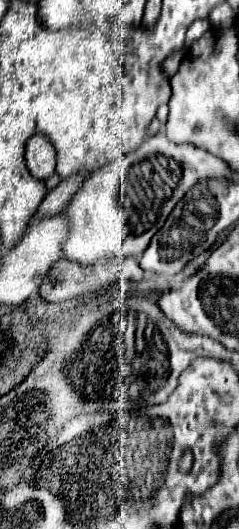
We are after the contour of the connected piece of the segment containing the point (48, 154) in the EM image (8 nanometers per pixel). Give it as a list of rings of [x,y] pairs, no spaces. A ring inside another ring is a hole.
[[[35,134],[27,142],[27,168],[37,180],[47,180],[55,172],[55,148],[45,134]]]

